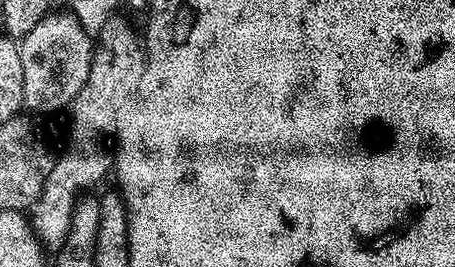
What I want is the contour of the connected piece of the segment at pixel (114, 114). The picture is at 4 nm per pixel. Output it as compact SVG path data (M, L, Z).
M116 17L109 19L108 24L98 33L88 83L82 85L78 97L70 104L72 124L68 127L68 148L61 155L59 152L53 162L50 177L46 179L46 185L34 208L34 230L40 236L41 243L50 249L58 249L66 241L72 215L81 196L91 192L88 190L98 186L107 175L109 178L114 167L110 132L117 126L122 112L133 102L142 85L145 48L141 40L139 43L135 35L118 20Z

